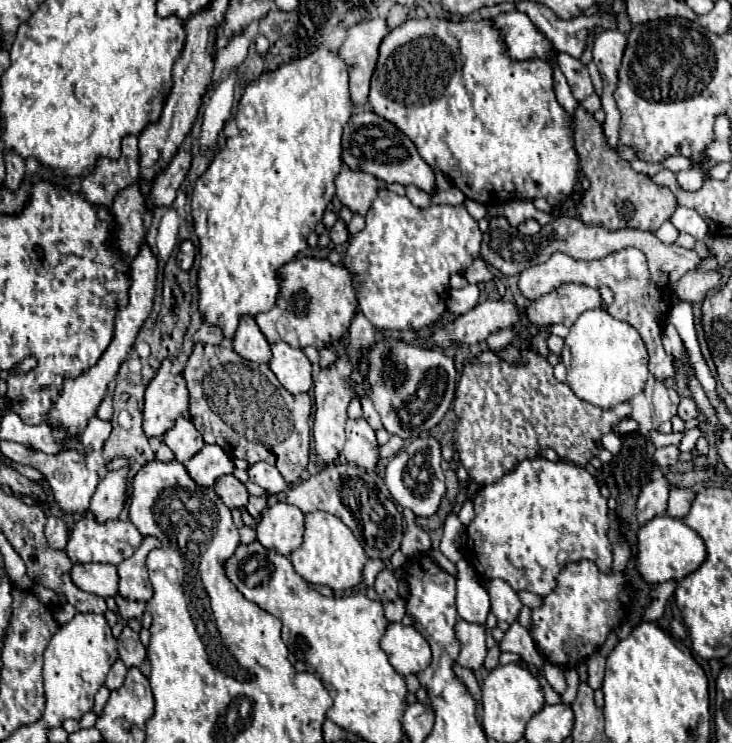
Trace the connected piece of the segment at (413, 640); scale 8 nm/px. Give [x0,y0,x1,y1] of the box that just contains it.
[381,624,431,674]

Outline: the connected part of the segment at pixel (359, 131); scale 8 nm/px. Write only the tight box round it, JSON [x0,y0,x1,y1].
[343,112,435,192]

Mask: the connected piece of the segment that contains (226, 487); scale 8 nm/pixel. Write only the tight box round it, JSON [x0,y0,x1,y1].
[213,474,249,508]

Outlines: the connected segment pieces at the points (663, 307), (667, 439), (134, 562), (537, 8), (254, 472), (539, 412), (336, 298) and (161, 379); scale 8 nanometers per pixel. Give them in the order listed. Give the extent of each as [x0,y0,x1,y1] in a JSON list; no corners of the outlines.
[[519,248,675,380],[647,430,681,448],[117,536,161,602],[517,2,615,58],[247,462,289,494],[453,350,633,486],[255,258,359,350],[143,360,189,438]]

